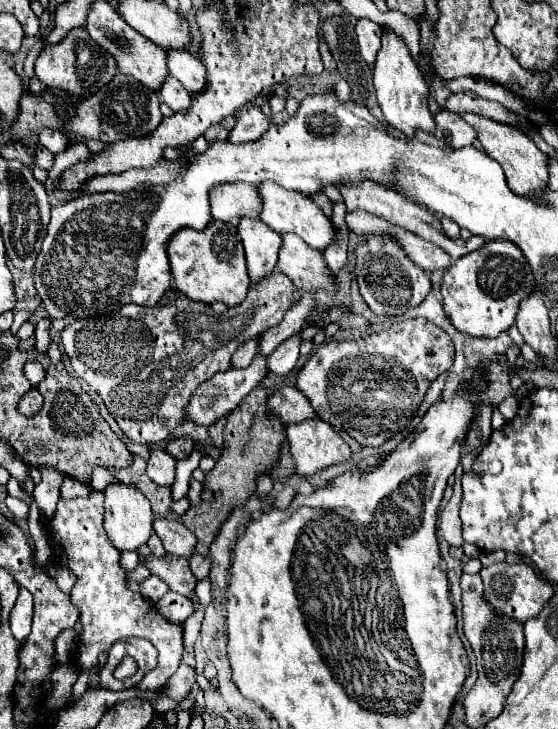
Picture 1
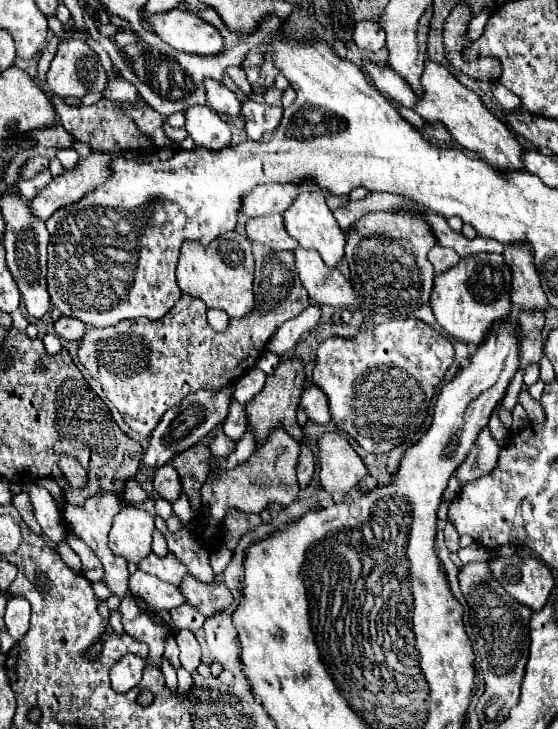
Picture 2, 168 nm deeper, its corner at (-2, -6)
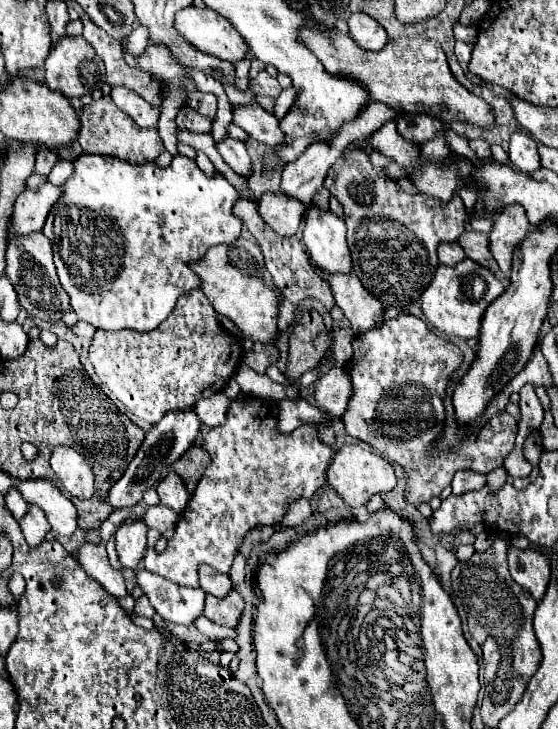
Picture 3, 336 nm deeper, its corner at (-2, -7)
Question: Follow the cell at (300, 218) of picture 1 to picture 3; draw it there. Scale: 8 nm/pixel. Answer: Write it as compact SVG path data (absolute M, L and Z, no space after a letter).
M315 203L305 209L303 243L317 267L327 273L351 273L351 255L345 241L343 219L323 211Z

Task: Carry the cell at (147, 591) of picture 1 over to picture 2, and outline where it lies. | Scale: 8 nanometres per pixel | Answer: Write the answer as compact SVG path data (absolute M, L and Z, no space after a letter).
M143 570L129 576L129 592L147 600L153 610L173 610L187 602L179 586L163 582L157 576L145 574Z

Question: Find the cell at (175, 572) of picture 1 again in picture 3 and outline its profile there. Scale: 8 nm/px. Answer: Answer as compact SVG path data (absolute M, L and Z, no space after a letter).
M233 589L231 595L223 599L215 599L207 595L205 599L205 617L223 627L235 627L243 609L243 597Z

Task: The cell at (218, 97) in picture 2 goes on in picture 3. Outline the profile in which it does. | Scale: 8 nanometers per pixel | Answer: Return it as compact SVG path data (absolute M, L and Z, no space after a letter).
M257 103L235 105L233 123L239 125L245 133L249 133L249 137L269 147L275 147L283 141L283 131L279 129L279 121Z

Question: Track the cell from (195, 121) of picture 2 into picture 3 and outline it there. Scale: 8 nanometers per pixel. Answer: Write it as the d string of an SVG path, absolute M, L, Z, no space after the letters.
M221 139L221 141L215 141L215 147L217 151L221 153L221 157L225 159L225 163L239 175L249 175L253 171L253 163L245 151L245 145L237 139Z

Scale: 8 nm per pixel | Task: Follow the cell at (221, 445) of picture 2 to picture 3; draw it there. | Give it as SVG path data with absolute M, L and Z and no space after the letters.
M249 399L245 403L233 401L227 413L227 423L221 427L213 427L205 435L203 449L211 455L211 465L205 469L191 501L181 513L175 525L173 539L169 539L167 549L159 557L155 557L155 551L147 551L143 557L143 567L147 571L153 571L183 587L197 587L197 567L201 563L227 573L245 533L251 527L277 523L285 515L289 503L299 497L311 499L317 489L327 483L325 469L333 455L333 449L317 439L317 431L311 425L303 425L291 435L279 435L275 431L275 403L261 399Z

